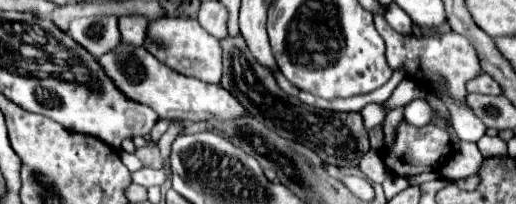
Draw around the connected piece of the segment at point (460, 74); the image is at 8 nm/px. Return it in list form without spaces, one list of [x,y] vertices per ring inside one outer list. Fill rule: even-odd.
[[[374,16],[374,24],[376,24],[378,34],[386,42],[386,62],[392,70],[406,66],[408,76],[412,76],[412,72],[418,72],[418,68],[420,68],[422,76],[428,84],[430,82],[434,84],[442,76],[442,78],[446,78],[446,82],[450,86],[448,90],[454,98],[458,98],[458,100],[466,98],[466,82],[480,74],[480,64],[478,64],[478,56],[476,56],[472,44],[464,36],[460,36],[456,32],[436,32],[434,36],[422,36],[418,40],[416,36],[408,38],[408,36],[398,34],[396,30],[392,30],[392,26],[384,20],[384,16]]]

